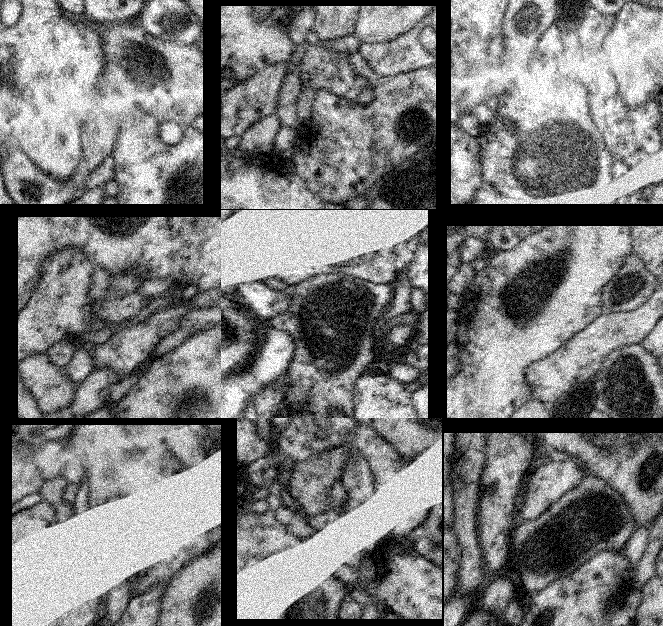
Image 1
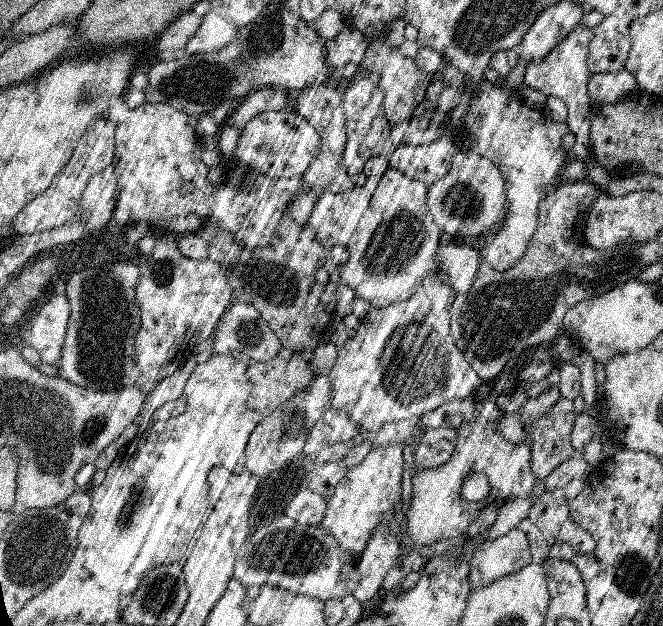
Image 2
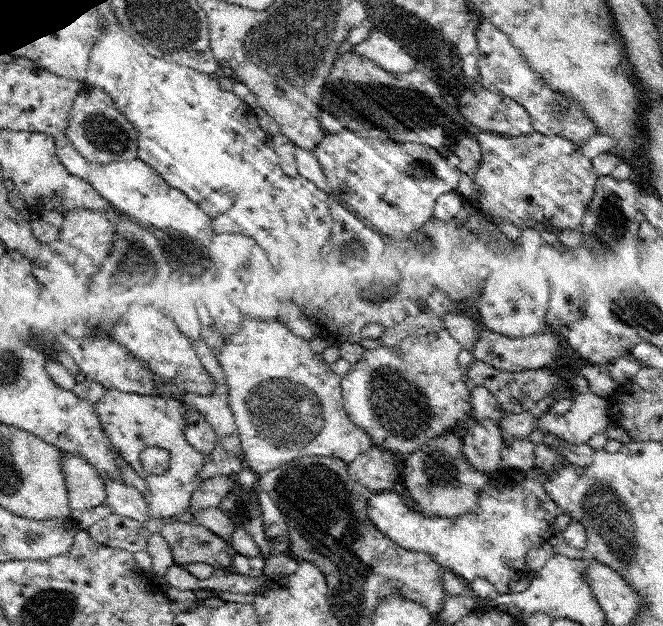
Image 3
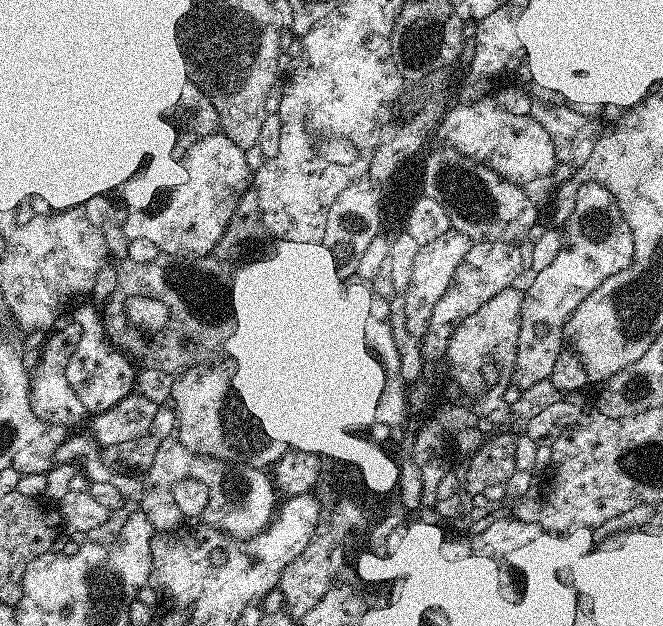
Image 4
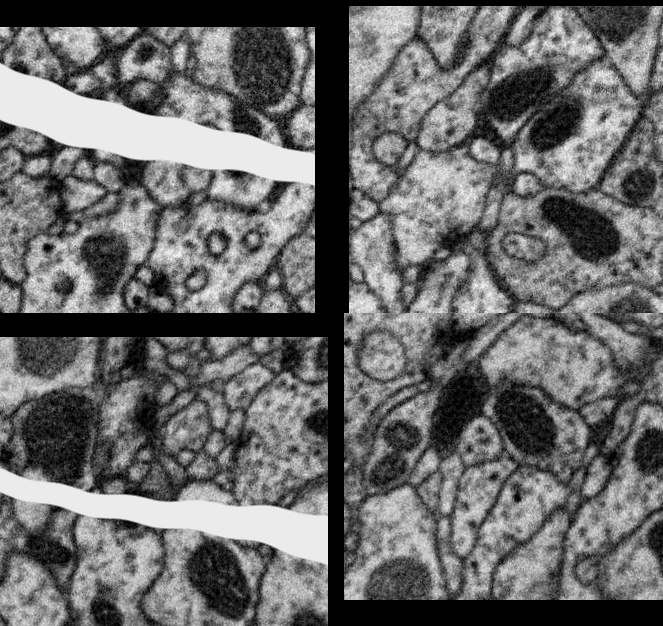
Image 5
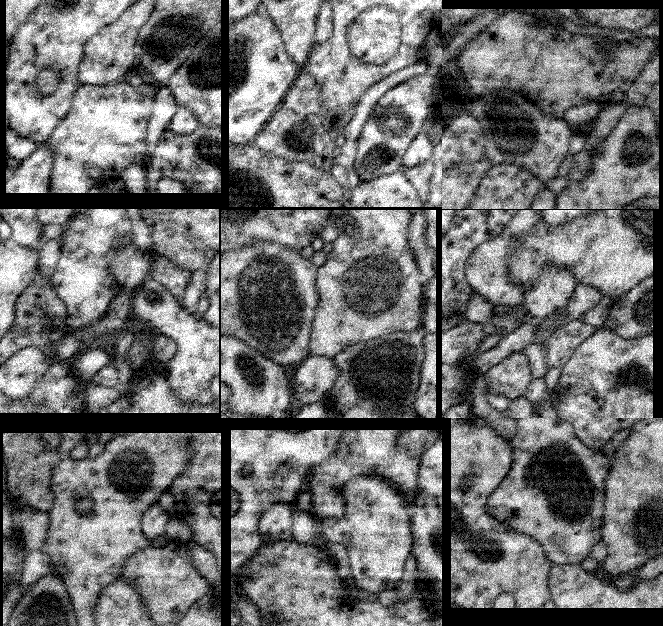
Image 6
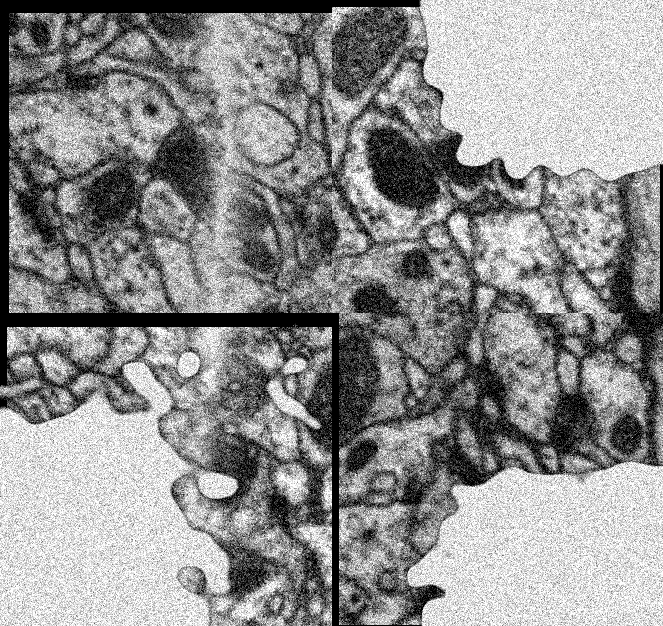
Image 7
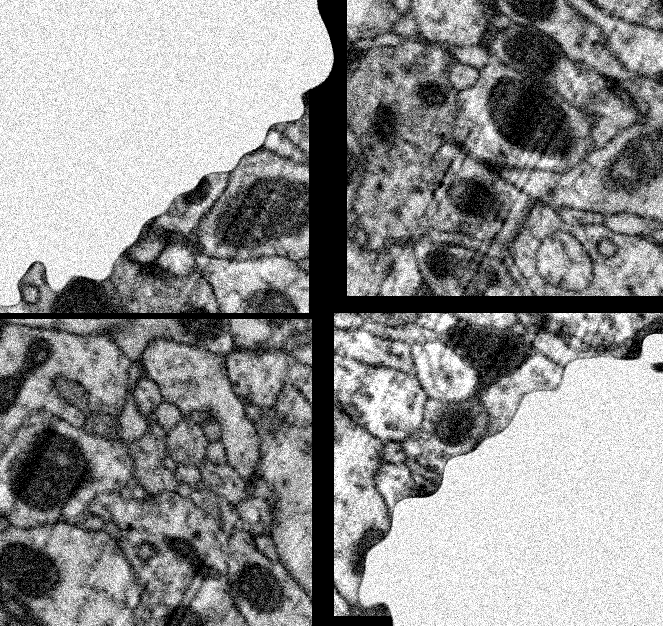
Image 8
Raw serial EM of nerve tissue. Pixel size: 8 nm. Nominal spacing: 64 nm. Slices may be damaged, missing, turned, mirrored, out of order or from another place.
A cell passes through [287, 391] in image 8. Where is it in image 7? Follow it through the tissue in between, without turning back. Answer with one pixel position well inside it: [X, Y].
[128, 341]

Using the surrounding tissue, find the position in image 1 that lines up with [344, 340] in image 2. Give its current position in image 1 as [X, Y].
[497, 95]

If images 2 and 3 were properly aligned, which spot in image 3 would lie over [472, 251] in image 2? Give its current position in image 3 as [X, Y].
[388, 484]

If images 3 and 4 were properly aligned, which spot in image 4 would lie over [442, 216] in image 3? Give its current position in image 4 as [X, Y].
[152, 259]

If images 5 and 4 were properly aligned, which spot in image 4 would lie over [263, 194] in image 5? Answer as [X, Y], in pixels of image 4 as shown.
[261, 514]

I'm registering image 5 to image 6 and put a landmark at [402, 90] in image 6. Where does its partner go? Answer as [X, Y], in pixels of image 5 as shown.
[408, 404]

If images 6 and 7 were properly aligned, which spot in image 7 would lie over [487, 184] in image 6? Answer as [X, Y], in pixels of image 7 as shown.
[135, 246]

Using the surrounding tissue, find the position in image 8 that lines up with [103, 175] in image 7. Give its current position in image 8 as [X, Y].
[479, 433]

